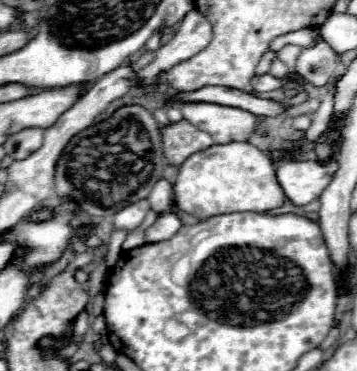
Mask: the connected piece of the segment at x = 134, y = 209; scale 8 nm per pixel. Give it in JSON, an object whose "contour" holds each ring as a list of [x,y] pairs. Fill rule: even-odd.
{"contour":[[[141,199],[141,201],[133,203],[133,205],[127,205],[125,209],[121,209],[115,215],[115,227],[123,229],[123,231],[133,231],[135,227],[141,225],[147,211],[149,211],[149,201],[147,199]]]}

